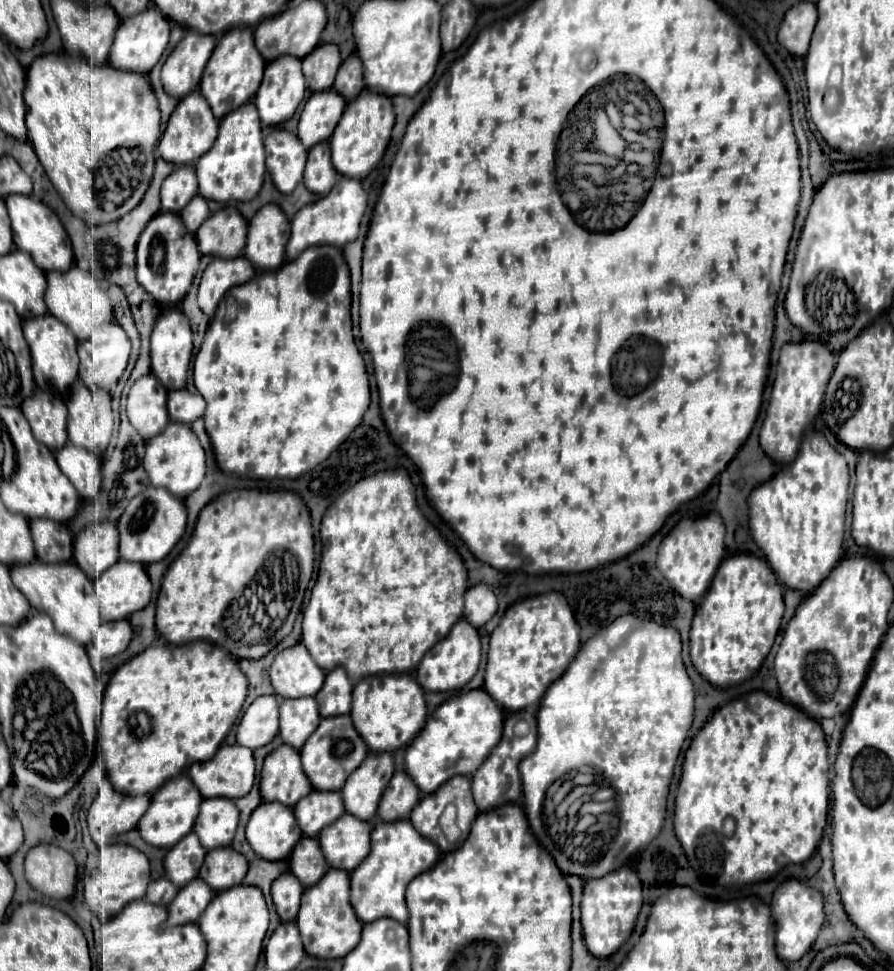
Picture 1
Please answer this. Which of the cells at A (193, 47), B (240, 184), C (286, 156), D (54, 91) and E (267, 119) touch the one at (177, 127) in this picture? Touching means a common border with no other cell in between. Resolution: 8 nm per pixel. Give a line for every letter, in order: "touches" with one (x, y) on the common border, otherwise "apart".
A: touches (188, 94)
B: touches (212, 145)
C: apart
D: touches (157, 144)
E: apart

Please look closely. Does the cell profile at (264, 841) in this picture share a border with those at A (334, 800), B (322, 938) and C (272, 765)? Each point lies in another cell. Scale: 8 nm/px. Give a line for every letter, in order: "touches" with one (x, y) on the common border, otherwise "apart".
A: touches (297, 822)
B: apart
C: touches (277, 802)

